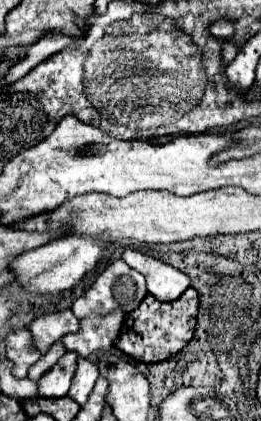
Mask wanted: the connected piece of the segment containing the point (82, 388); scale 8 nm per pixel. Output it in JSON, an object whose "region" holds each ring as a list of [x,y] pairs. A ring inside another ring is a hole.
{"region":[[[79,357],[77,373],[75,373],[75,377],[73,377],[73,385],[71,385],[71,389],[69,389],[67,395],[69,395],[73,401],[77,401],[79,405],[85,405],[89,393],[93,391],[93,385],[95,385],[97,377],[99,377],[97,365],[95,365],[91,359]]]}

